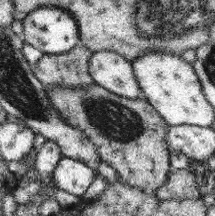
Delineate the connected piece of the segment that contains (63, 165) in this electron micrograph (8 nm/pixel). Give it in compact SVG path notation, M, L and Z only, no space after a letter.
M62 156L52 170L51 179L56 183L56 188L80 197L92 183L95 174L94 170L86 167L84 163Z

